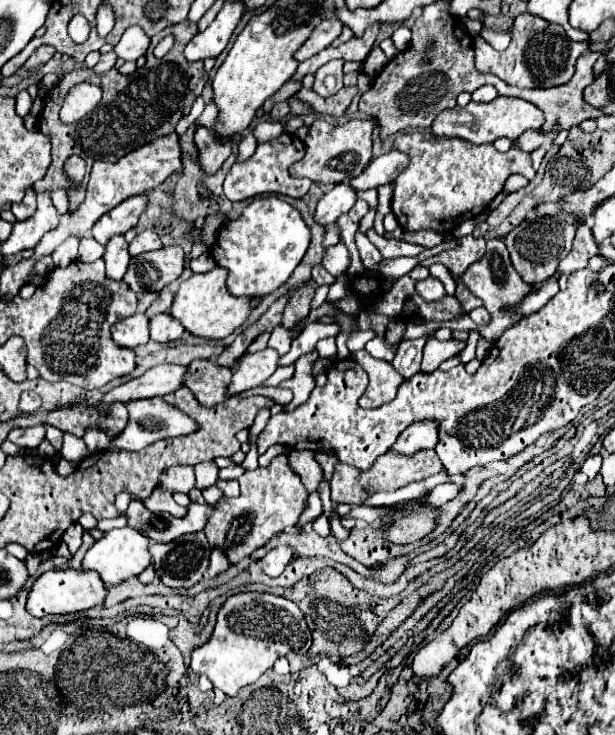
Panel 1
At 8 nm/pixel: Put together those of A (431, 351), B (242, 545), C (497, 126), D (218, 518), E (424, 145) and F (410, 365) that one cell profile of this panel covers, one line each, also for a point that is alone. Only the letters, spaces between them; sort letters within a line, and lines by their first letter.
A
B D
C
E
F

